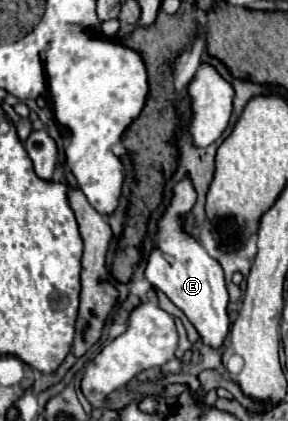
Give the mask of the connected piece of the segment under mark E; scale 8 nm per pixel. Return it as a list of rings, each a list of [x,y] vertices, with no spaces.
[[[189,177],[175,183],[169,205],[157,221],[157,247],[153,247],[149,253],[145,265],[145,277],[155,289],[163,291],[187,315],[187,319],[195,325],[205,345],[221,347],[229,333],[229,315],[227,315],[229,295],[225,289],[221,265],[207,255],[207,251],[193,235],[185,231],[185,215],[195,205],[195,199],[197,193]]]

